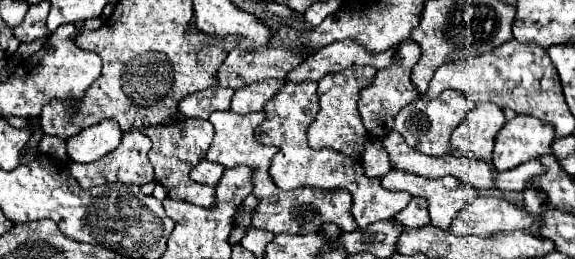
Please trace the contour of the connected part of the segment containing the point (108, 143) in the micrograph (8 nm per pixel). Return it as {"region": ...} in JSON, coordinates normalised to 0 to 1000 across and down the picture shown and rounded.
{"region":[[[176,467],[169,483],[137,506],[117,537],[117,598],[134,629],[158,629],[176,614],[183,591],[197,583],[210,544],[210,498],[203,467]]]}

